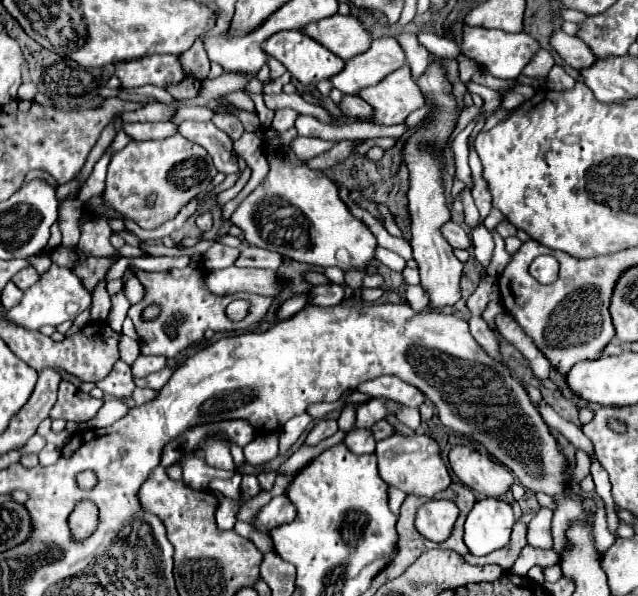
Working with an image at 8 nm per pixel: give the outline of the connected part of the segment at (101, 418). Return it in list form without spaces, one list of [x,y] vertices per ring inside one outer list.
[[[109,399],[103,403],[103,407],[99,409],[99,413],[95,415],[95,419],[89,419],[87,427],[89,429],[101,429],[101,427],[109,427],[113,425],[117,419],[121,419],[127,413],[127,403],[119,401],[119,399]]]

